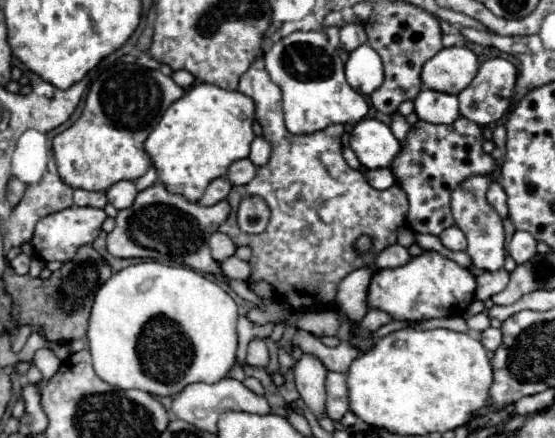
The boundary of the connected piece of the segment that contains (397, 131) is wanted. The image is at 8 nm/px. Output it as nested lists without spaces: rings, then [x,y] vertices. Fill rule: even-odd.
[[[393,114],[393,124],[391,124],[391,132],[395,134],[395,138],[405,146],[405,140],[407,140],[407,134],[409,134],[411,126],[405,122],[405,118],[401,114]]]

